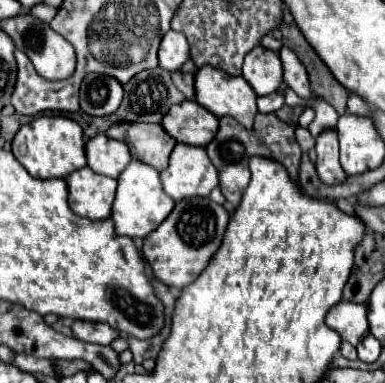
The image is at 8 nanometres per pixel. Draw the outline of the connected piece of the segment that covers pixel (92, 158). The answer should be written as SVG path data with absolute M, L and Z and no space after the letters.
M99 134L87 142L87 164L93 172L117 178L127 164L131 162L129 146L121 140L107 138L105 134Z

